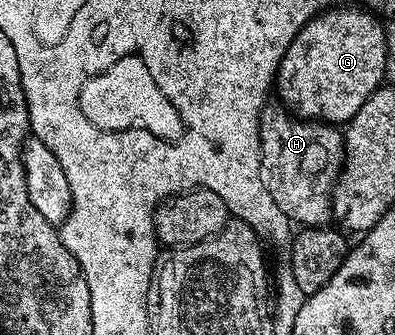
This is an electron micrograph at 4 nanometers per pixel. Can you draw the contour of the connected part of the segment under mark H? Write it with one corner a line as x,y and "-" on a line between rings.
269,103
260,111
260,180
270,198
274,198
274,206
278,206
289,220
310,228
327,225
332,216
330,193
344,163
343,131
323,122
301,120
293,116
287,107
276,104

